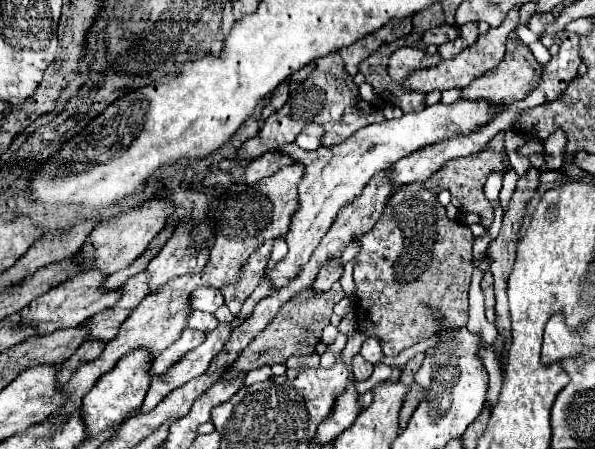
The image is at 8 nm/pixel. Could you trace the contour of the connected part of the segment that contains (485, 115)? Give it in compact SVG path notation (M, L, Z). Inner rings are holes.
M459 99L451 105L435 103L431 107L425 107L425 111L421 113L413 113L413 115L407 113L397 121L367 125L357 133L353 133L349 139L345 139L341 145L329 149L319 147L315 151L305 151L295 143L287 143L285 147L281 147L279 149L281 153L305 165L305 175L299 183L299 205L291 217L289 233L285 235L289 253L279 263L275 263L275 267L265 271L265 275L271 279L273 291L285 287L291 279L297 277L297 273L301 271L301 267L305 267L305 263L309 261L311 253L317 249L327 229L333 225L337 211L345 203L349 203L353 195L361 195L361 191L375 173L389 169L393 163L397 163L405 155L411 155L413 151L419 151L423 147L429 147L433 143L439 143L455 135L469 135L471 131L477 131L479 127L487 125L495 115L499 115L503 107L505 105L467 101L467 99Z

